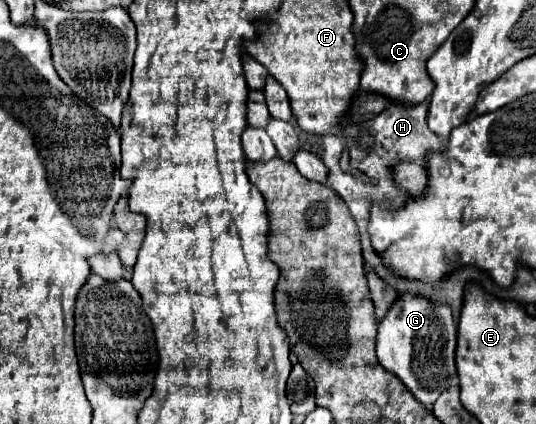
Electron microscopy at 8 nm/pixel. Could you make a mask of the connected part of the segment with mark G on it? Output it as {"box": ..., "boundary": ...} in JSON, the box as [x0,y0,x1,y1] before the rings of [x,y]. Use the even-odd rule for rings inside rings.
{"box":[377,294,455,406],"boundary":[[[405,294],[395,300],[377,332],[377,358],[381,366],[395,374],[417,402],[431,406],[439,394],[451,386],[455,370],[455,318],[447,304],[433,304],[425,298]]]}

